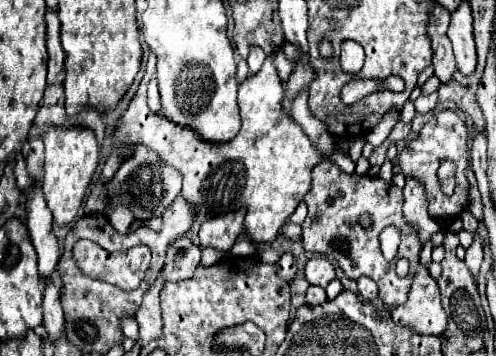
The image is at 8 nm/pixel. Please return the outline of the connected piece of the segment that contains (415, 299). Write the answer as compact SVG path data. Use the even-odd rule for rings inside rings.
M417 266L409 298L405 304L391 308L391 318L395 324L411 326L423 334L441 336L445 332L447 318L441 306L439 286L425 266Z

